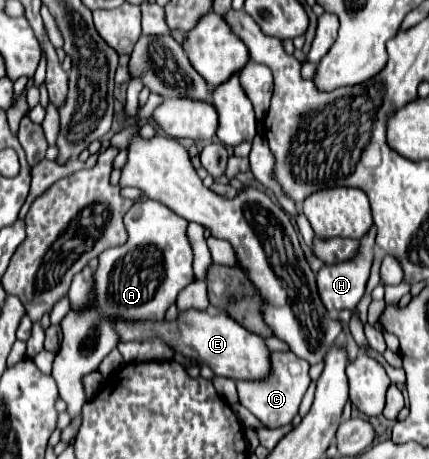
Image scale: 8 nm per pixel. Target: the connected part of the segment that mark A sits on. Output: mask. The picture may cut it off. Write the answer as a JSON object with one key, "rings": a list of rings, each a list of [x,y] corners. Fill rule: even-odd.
{"rings":[[[146,199],[138,201],[124,215],[128,239],[124,245],[106,249],[98,259],[96,305],[90,311],[68,313],[62,319],[64,339],[52,363],[52,377],[58,385],[60,397],[66,401],[70,421],[74,421],[82,405],[88,401],[82,377],[96,371],[100,361],[116,347],[118,335],[112,329],[114,319],[154,319],[160,321],[166,309],[176,301],[178,293],[194,281],[192,247],[186,237],[188,221],[172,213],[166,205]]]}

